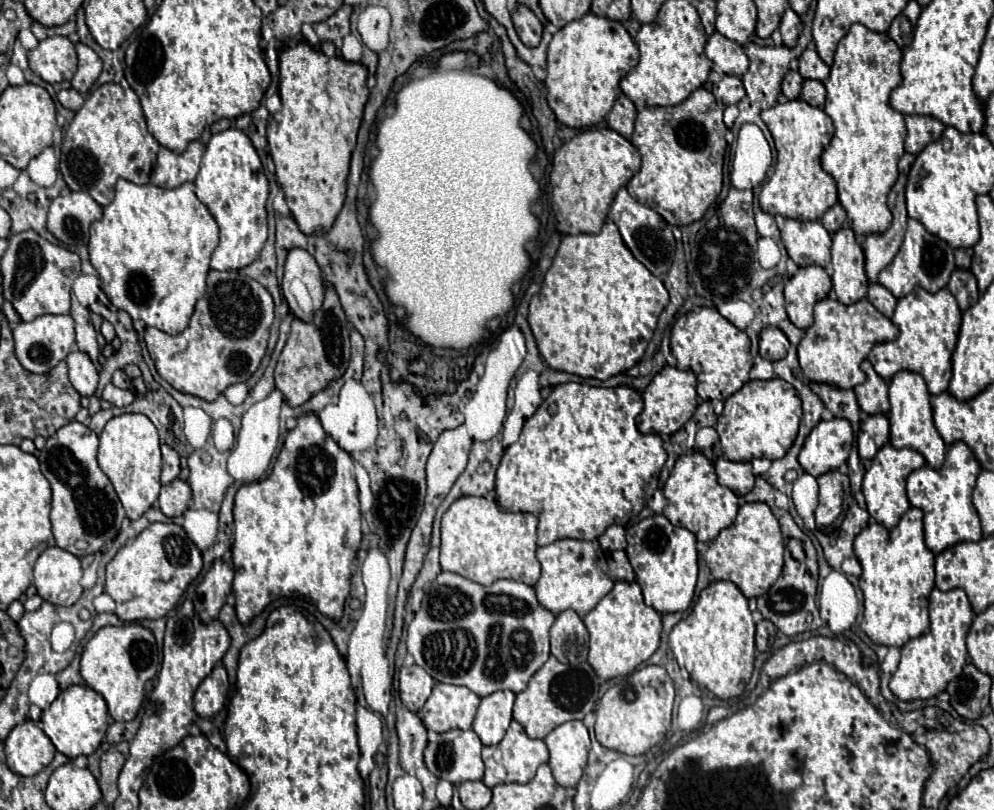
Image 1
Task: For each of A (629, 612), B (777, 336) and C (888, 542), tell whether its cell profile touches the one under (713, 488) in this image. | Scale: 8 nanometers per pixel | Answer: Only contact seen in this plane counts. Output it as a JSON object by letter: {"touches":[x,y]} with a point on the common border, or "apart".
{"A":"apart","B":"apart","C":"apart"}

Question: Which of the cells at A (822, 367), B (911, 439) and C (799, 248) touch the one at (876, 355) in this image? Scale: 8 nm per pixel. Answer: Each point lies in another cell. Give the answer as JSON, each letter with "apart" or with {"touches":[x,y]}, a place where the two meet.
{"A":{"touches":[886,341]},"B":{"touches":[915,373]},"C":"apart"}

